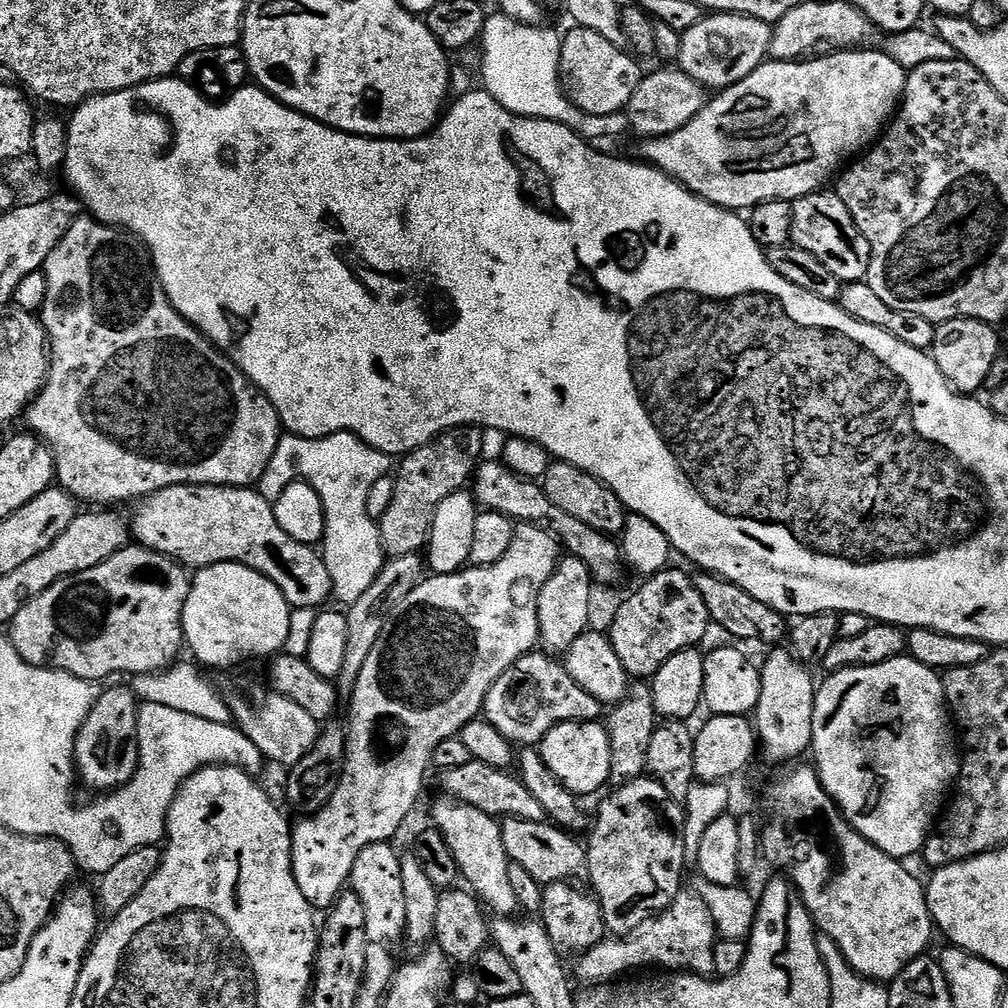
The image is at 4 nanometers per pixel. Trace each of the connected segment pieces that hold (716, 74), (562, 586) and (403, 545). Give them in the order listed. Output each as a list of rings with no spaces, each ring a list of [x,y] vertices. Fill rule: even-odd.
[[[712,14],[702,18],[680,38],[679,71],[697,80],[708,90],[723,90],[746,78],[772,51],[773,25],[765,20],[735,14]]]
[[[565,555],[556,565],[556,573],[542,586],[538,598],[538,622],[540,640],[545,649],[556,654],[563,654],[578,637],[589,631],[588,619],[592,616],[592,588],[594,581],[590,570],[577,556]],[[548,647],[548,648],[547,648]],[[556,651],[556,652],[555,652]]]
[[[475,426],[450,428],[443,432],[441,436],[437,436],[435,440],[423,444],[418,450],[408,453],[399,461],[394,472],[392,501],[386,510],[386,514],[382,514],[382,518],[378,522],[385,557],[420,554],[427,549],[428,537],[432,535],[432,523],[438,506],[442,506],[442,502],[446,502],[446,498],[450,498],[455,492],[461,491],[467,485],[464,484],[467,480],[469,483],[473,479],[474,473],[482,460],[480,455],[484,452],[484,436],[485,433]]]

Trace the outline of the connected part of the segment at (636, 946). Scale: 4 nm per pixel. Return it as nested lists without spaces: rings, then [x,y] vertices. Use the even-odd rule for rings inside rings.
[[[688,890],[681,891],[680,895],[677,896],[676,901],[669,906],[667,910],[660,913],[659,916],[655,917],[647,926],[640,929],[639,932],[627,937],[627,938],[605,938],[603,942],[601,942],[598,946],[594,946],[589,950],[589,952],[583,953],[579,957],[580,960],[580,976],[584,980],[589,980],[589,985],[592,986],[600,986],[603,985],[605,982],[612,982],[615,981],[617,978],[615,976],[620,976],[623,972],[632,972],[635,968],[664,968],[660,970],[675,970],[677,973],[680,974],[691,974],[694,976],[702,976],[705,978],[711,977],[714,973],[714,950],[716,949],[716,941],[718,939],[718,933],[716,931],[716,927],[714,926],[714,922],[710,918],[710,910],[704,904],[704,899],[699,896],[699,894],[693,894],[692,896],[688,893]]]

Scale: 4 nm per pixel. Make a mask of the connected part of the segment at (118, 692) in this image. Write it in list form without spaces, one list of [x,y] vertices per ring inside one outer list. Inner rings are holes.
[[[131,687],[107,688],[101,691],[88,717],[76,735],[74,768],[92,788],[115,790],[131,780],[140,764],[140,704]]]

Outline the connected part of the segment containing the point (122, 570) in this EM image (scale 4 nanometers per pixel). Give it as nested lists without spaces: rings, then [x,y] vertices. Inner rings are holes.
[[[129,546],[106,562],[62,578],[50,590],[42,590],[38,598],[27,600],[12,619],[10,639],[27,664],[69,672],[89,682],[104,682],[115,672],[128,672],[129,677],[163,672],[186,644],[183,623],[189,587],[190,576],[183,564],[149,548]]]

